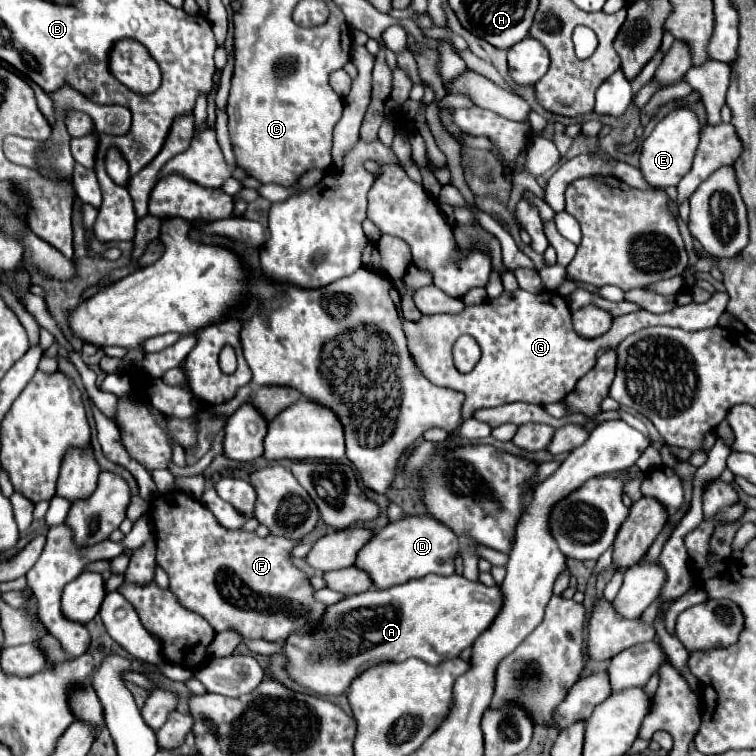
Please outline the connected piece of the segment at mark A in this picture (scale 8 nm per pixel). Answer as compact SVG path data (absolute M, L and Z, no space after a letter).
M429 574L421 580L409 580L399 586L391 586L385 590L367 590L363 594L349 596L333 606L329 606L321 630L313 636L291 634L285 642L287 652L287 672L301 686L313 690L321 696L337 696L343 694L353 678L357 678L365 668L391 660L403 662L407 658L421 658L427 664L439 664L449 658L457 658L465 648L469 648L477 636L491 626L495 616L503 606L503 596L499 586L483 586L481 582L465 580L463 576L437 576Z

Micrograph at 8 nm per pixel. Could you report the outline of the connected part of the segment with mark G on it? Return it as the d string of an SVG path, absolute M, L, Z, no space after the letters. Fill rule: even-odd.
M519 288L515 292L503 292L499 298L491 298L483 304L465 306L465 310L459 314L431 314L421 316L417 322L403 320L403 332L407 336L409 354L413 356L413 362L421 374L437 386L453 388L465 394L461 420L467 420L479 408L491 408L509 402L527 402L537 406L561 402L575 388L577 380L595 366L597 350L601 346L615 348L625 336L647 326L671 326L687 332L713 328L719 324L727 302L727 292L715 292L703 304L691 302L665 314L637 310L615 318L607 334L595 340L587 340L575 334L571 326L571 310L557 292L529 294ZM461 334L477 338L483 352L479 364L469 374L461 374L453 366L451 348Z

